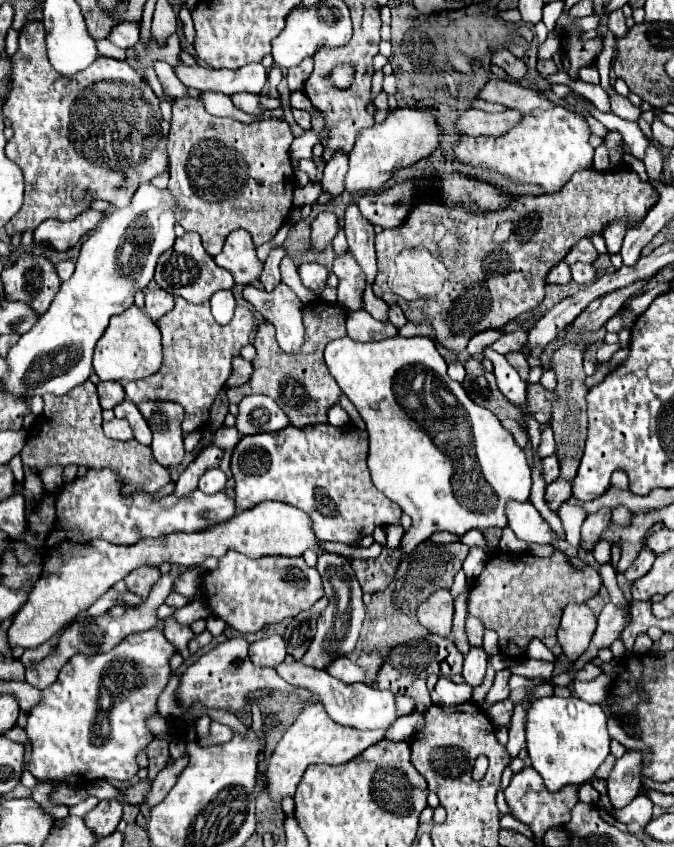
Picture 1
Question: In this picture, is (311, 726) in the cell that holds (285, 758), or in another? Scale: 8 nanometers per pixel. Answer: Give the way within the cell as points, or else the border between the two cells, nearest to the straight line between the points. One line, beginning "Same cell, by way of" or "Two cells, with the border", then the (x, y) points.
Same cell, by way of (300, 746)

